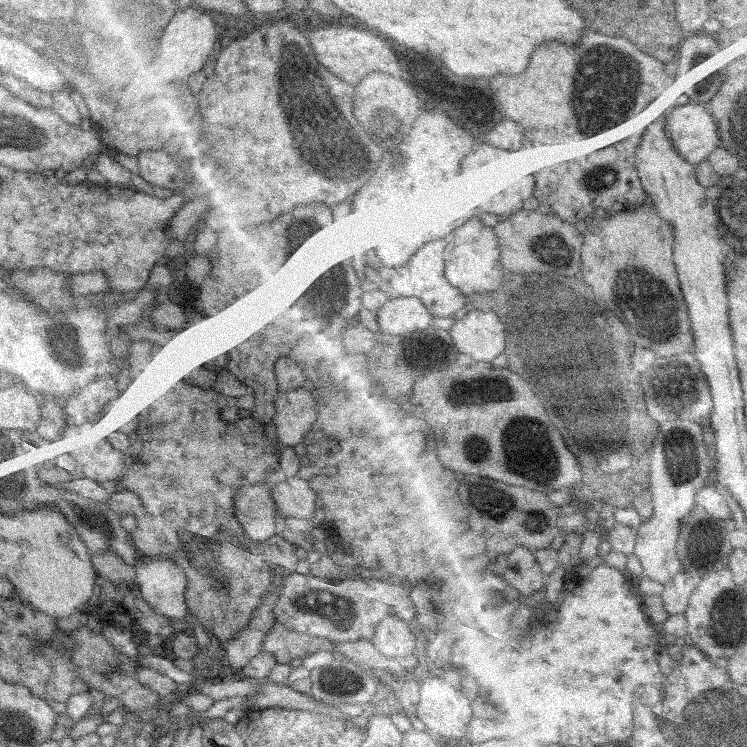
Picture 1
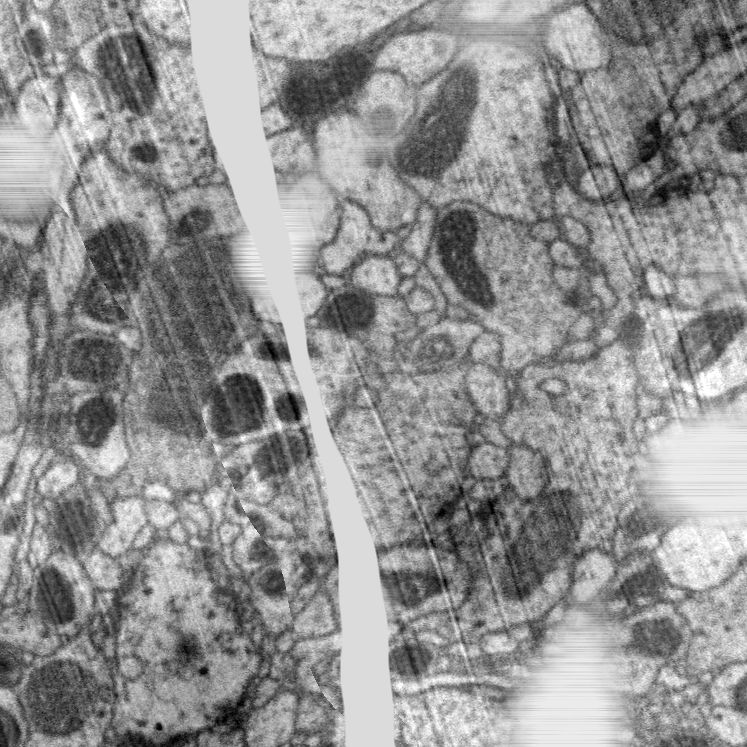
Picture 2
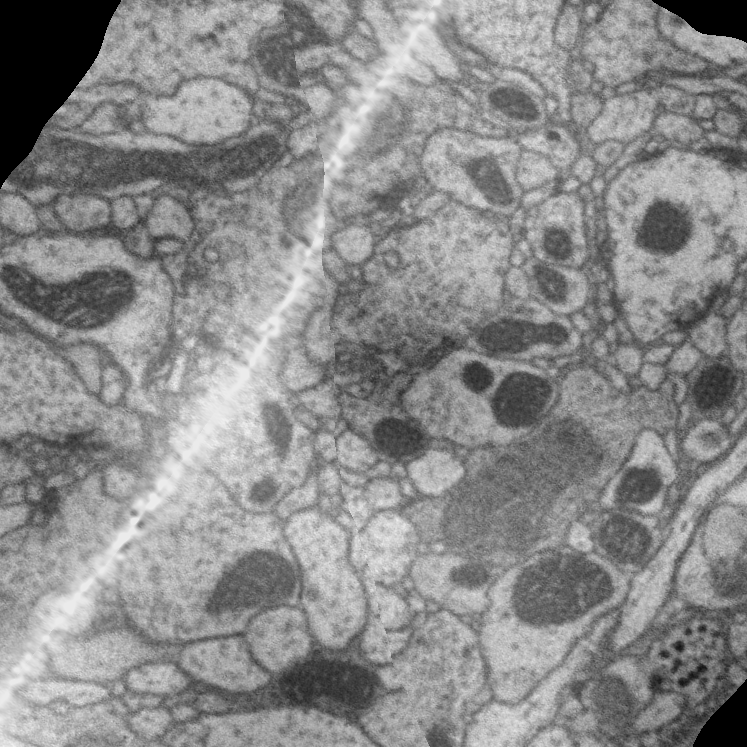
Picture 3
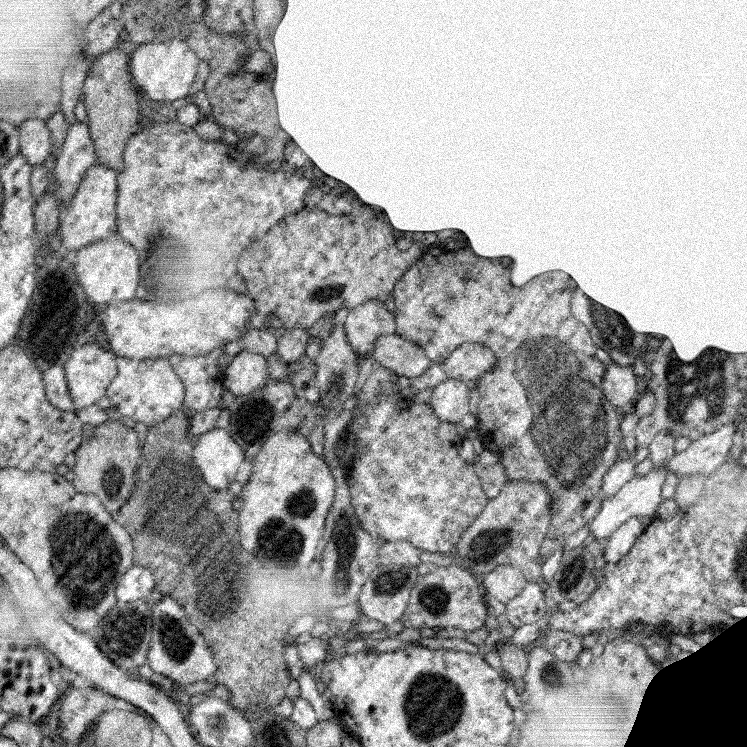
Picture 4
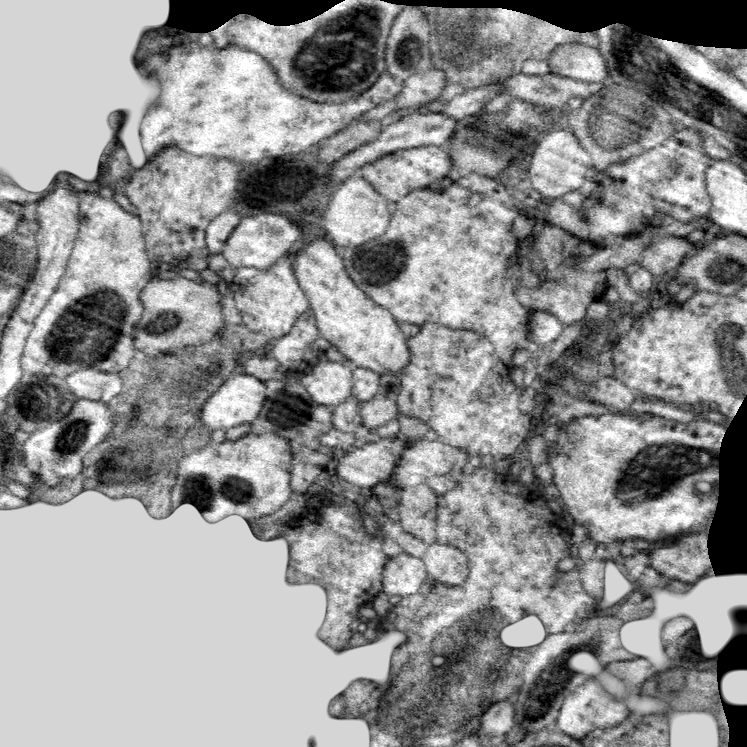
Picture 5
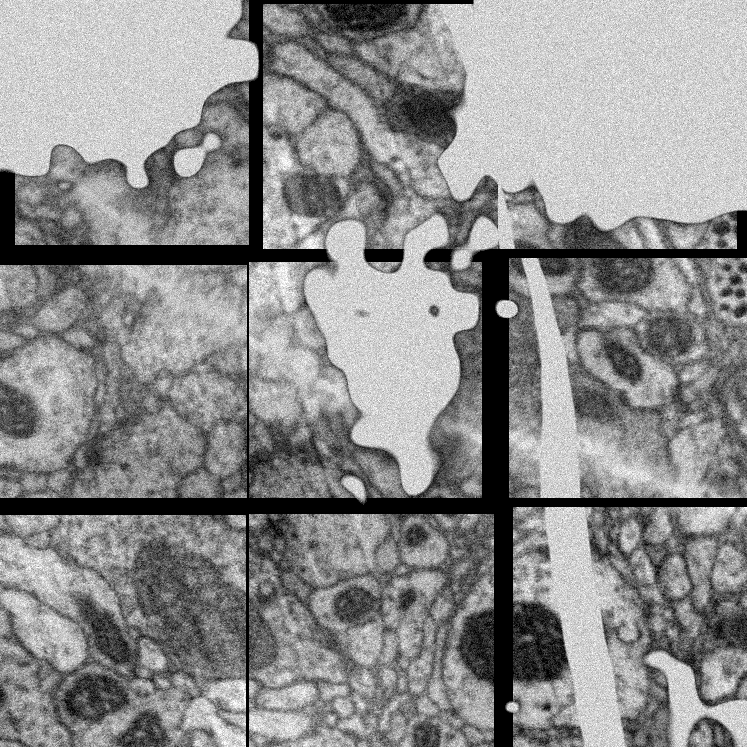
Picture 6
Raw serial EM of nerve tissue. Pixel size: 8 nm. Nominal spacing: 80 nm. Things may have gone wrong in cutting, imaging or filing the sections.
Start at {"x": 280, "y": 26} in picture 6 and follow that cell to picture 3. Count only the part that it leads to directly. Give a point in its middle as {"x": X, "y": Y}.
{"x": 147, "y": 724}

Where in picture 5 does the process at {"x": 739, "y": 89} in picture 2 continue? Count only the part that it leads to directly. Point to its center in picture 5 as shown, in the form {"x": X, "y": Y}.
{"x": 663, "y": 257}

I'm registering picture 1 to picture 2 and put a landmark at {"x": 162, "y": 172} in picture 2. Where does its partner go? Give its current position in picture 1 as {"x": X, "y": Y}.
{"x": 580, "y": 202}

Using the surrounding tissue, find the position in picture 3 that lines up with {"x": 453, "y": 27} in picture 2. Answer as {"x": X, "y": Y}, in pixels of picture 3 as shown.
{"x": 182, "y": 677}

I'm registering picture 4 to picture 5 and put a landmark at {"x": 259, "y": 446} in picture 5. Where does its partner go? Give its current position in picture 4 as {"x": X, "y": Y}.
{"x": 270, "y": 466}

